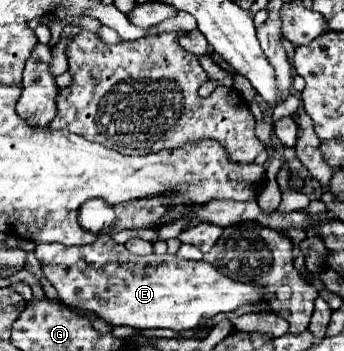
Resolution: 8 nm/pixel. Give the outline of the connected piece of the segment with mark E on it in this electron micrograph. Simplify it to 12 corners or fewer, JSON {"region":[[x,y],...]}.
{"region":[[111,236],[35,242],[59,300],[111,326],[197,328],[265,300],[205,260]]}

